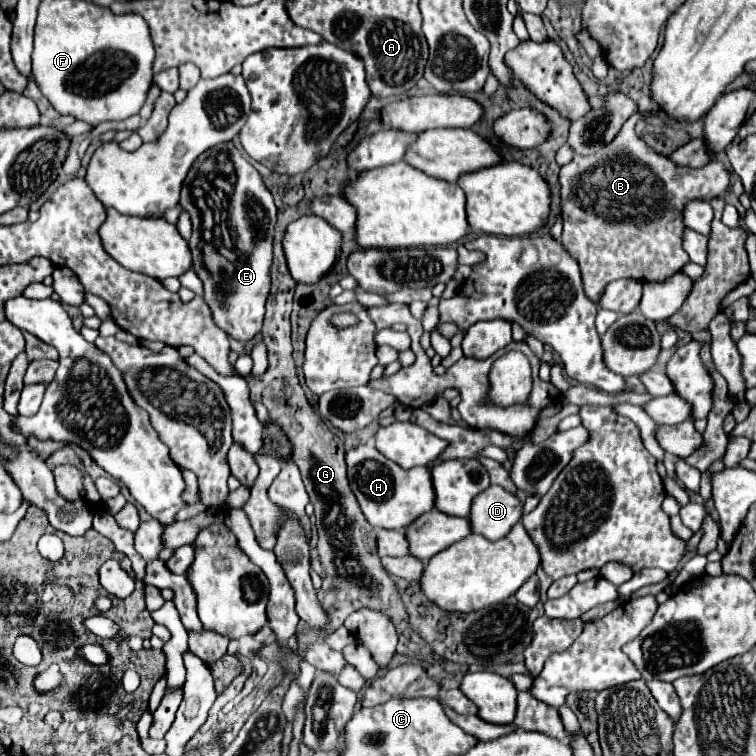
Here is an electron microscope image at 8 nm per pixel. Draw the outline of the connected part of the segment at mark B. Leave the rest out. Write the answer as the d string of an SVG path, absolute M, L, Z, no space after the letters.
M634 115L624 123L622 131L608 143L602 151L580 157L576 155L568 165L560 169L560 183L562 183L562 245L570 255L578 261L582 271L582 281L586 295L596 303L602 295L604 287L610 281L630 277L636 281L664 281L666 277L678 273L686 263L688 255L682 249L682 231L684 231L684 217L682 209L692 199L704 197L718 197L728 191L730 175L724 163L712 161L702 169L688 169L676 167L664 155L652 151L638 135L634 133L634 125L638 119Z

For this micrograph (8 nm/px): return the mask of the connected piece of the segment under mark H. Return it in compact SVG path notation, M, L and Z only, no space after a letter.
M358 445L346 453L350 487L370 525L380 529L406 529L416 517L434 509L434 485L428 467L402 469L386 459L374 445Z

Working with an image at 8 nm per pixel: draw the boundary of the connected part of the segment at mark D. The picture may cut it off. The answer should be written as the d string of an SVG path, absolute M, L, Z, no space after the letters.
M490 485L472 503L470 523L474 533L490 541L502 539L522 517L522 501L504 487Z

